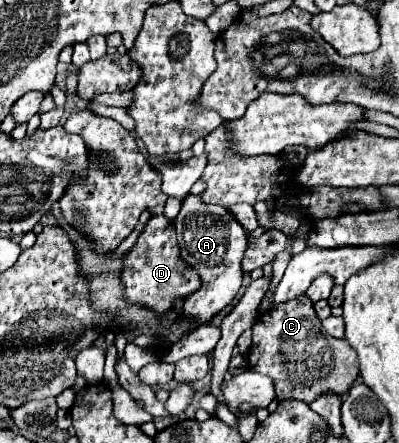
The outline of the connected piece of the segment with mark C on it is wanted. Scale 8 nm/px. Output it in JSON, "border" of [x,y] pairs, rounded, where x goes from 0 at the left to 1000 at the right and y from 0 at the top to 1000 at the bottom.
{"border":[[[764,664],[684,695],[639,727],[619,822],[624,835],[664,844],[684,858],[699,907],[719,903],[724,894],[779,912],[825,885],[860,894],[900,849],[900,831],[890,831],[890,795],[875,786],[875,777],[865,777],[865,767],[835,763],[815,749],[784,700],[784,682]]]}

